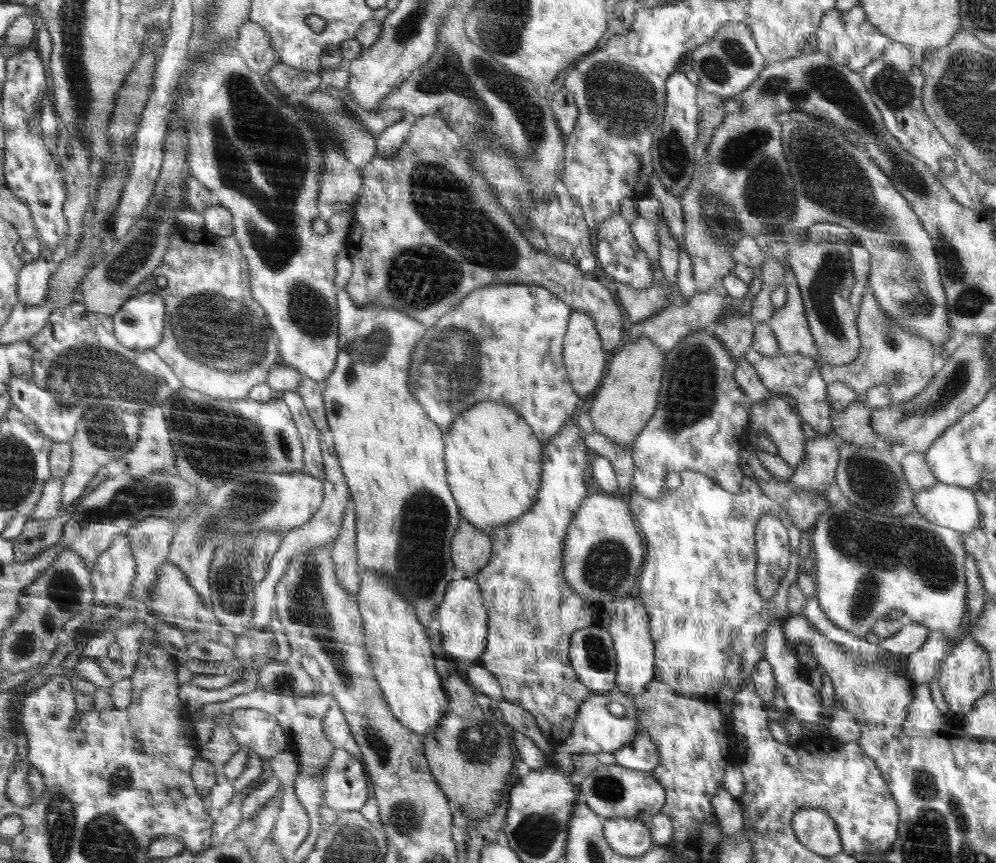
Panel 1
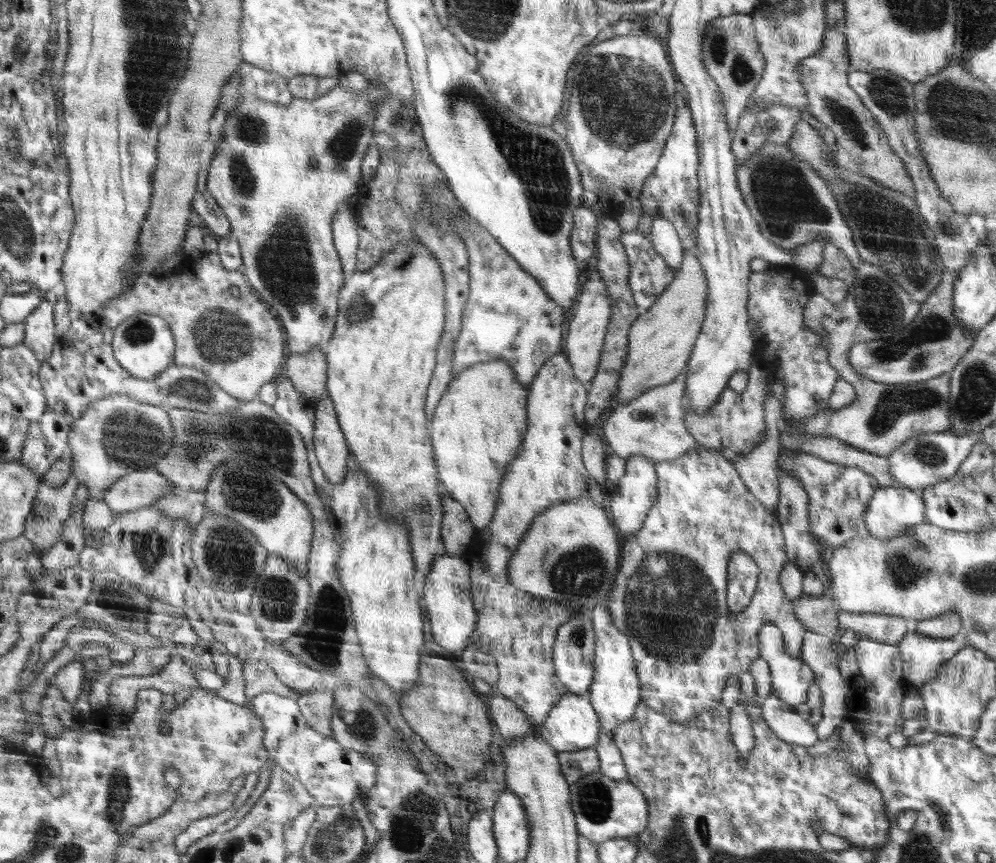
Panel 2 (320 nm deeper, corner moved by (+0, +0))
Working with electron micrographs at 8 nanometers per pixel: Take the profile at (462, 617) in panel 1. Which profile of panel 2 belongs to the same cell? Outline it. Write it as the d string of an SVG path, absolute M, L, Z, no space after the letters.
M442 553L436 558L436 562L434 562L430 573L426 574L424 584L424 604L426 604L425 609L428 611L430 636L436 644L439 644L442 648L446 648L446 650L454 650L454 653L457 654L458 650L464 650L471 645L469 638L472 632L474 632L477 621L476 609L471 597L469 566L465 559L466 554L448 555Z

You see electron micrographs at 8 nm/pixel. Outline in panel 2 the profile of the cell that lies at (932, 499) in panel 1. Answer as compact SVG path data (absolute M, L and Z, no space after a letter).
M894 481L894 484L877 488L870 498L861 521L861 530L880 540L888 540L904 534L904 529L915 524L924 523L925 508L918 489L906 488Z

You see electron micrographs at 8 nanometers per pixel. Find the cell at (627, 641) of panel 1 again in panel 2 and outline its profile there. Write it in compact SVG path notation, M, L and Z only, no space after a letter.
M595 604L590 619L596 622L595 634L600 634L600 654L595 654L595 670L600 670L600 674L596 674L596 686L592 686L591 702L599 714L604 734L612 736L616 727L634 717L641 702L640 683L628 637L612 624L607 605Z

